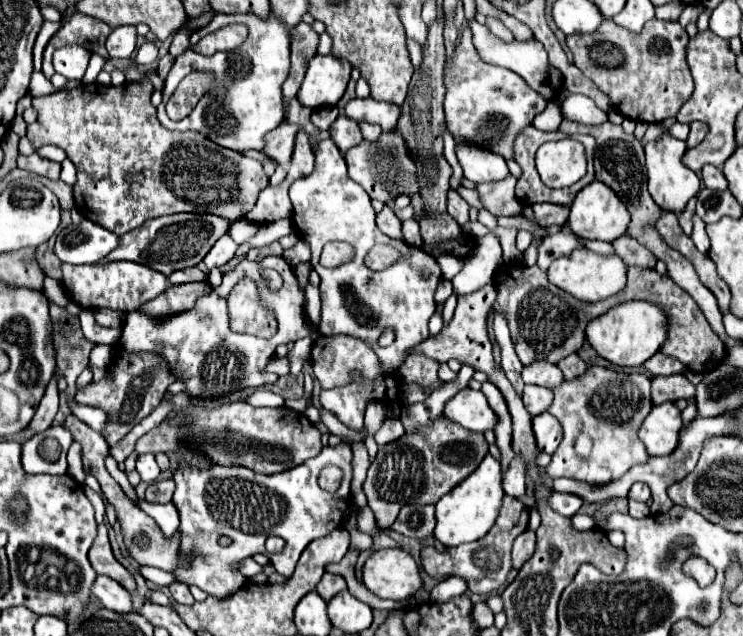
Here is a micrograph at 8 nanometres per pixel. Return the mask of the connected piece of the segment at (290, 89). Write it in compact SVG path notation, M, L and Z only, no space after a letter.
M299 23L291 29L291 69L289 69L289 77L283 83L285 117L289 111L291 99L295 99L295 95L301 87L301 81L307 71L307 63L317 53L317 43L319 43L319 35L309 25Z

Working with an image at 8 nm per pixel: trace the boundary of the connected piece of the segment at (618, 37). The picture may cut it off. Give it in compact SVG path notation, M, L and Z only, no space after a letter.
M605 19L597 31L569 35L565 43L573 53L573 63L609 95L623 117L661 123L667 117L675 117L693 93L693 77L685 61L687 41L689 37L679 23L651 19L641 33L631 33Z

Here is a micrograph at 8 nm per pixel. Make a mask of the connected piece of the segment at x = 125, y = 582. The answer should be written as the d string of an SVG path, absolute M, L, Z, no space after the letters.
M103 523L99 525L99 535L95 537L95 541L89 549L89 561L97 575L107 575L107 577L115 579L129 593L133 593L137 589L133 575L113 557L113 551L111 551L111 545L107 539L107 527Z

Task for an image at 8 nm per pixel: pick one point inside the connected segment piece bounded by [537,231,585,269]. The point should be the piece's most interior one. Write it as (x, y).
(555, 246)

